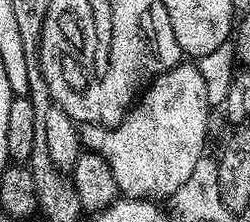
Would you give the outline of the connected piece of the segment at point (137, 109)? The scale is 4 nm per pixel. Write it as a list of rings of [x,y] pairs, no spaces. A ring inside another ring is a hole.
[[[180,62],[176,68],[169,68],[162,75],[154,77],[142,89],[141,95],[131,105],[131,111],[120,124],[104,128],[102,124],[88,124],[82,129],[81,144],[86,151],[101,154],[117,178],[117,186],[124,197],[132,200],[154,201],[155,196],[170,198],[189,179],[197,160],[205,155],[207,144],[207,112],[205,79],[194,63]]]

